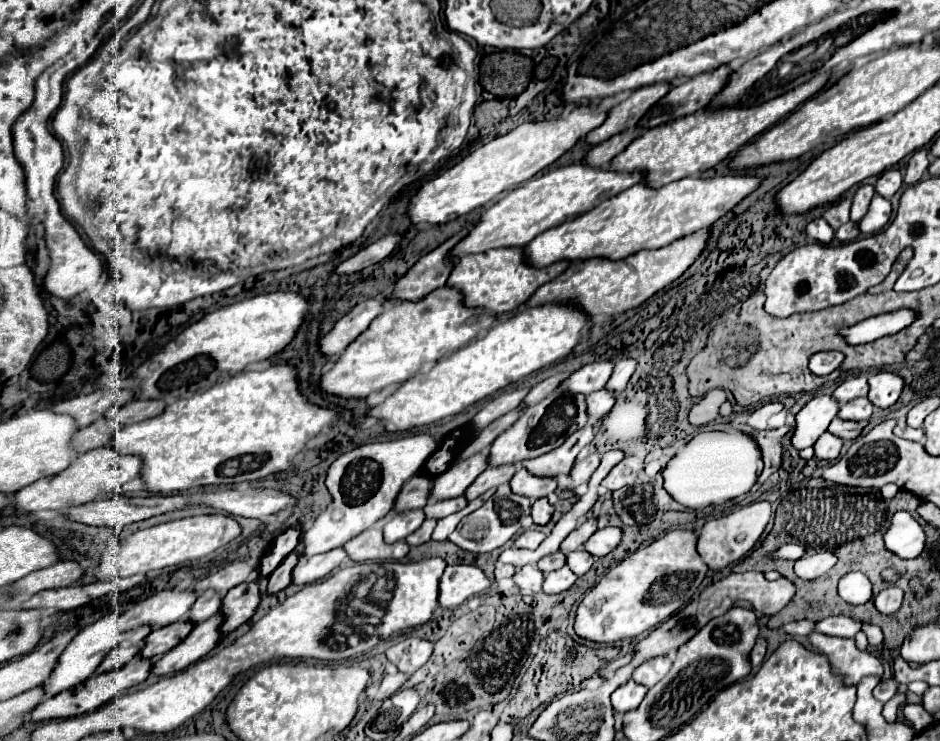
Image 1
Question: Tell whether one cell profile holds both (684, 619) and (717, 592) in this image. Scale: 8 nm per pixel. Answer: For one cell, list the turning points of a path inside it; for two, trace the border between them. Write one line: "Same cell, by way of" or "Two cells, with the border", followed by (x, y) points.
Same cell, by way of (699, 605)

